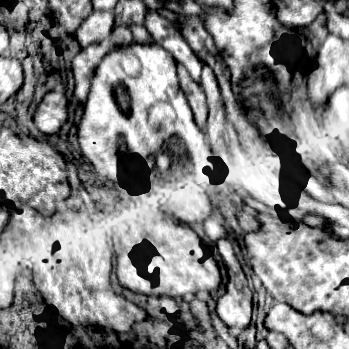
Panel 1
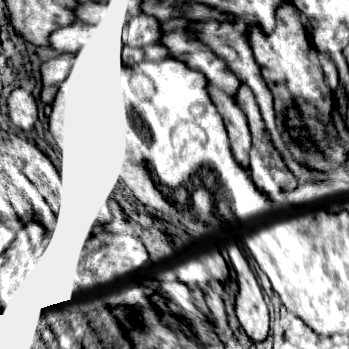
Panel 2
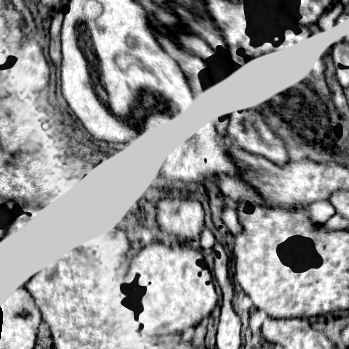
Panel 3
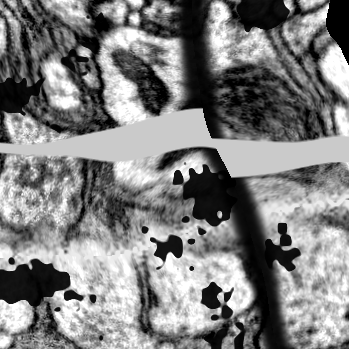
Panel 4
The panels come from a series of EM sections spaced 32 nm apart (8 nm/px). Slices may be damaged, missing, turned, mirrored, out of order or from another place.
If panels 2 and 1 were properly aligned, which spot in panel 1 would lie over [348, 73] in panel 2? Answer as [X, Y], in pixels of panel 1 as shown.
[316, 43]

